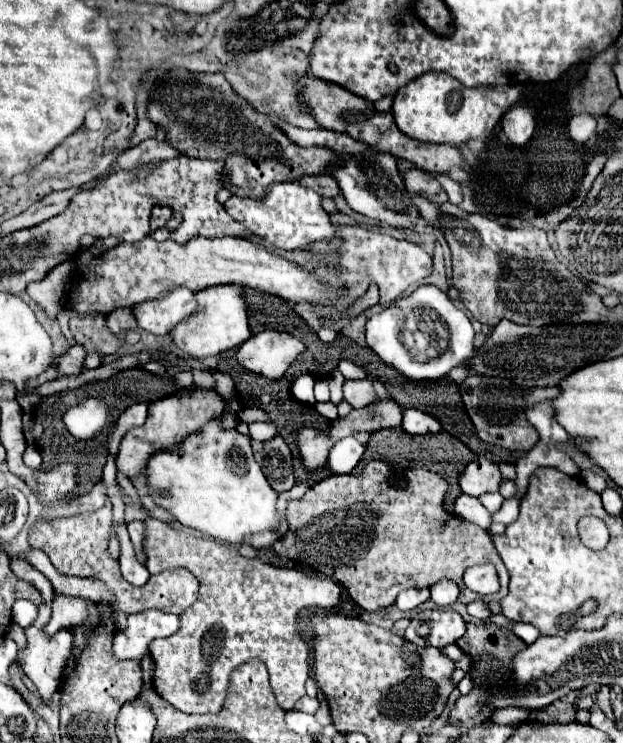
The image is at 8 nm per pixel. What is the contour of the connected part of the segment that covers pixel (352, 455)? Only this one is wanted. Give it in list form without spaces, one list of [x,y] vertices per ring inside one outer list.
[[[353,436],[339,440],[331,448],[329,470],[333,470],[335,474],[349,474],[361,460],[363,452],[365,452],[365,446],[361,442],[357,442]]]

